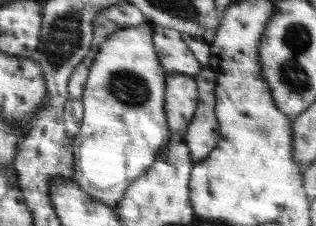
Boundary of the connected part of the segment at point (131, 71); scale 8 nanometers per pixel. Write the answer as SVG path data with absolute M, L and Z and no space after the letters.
M146 22L143 25L130 27L113 34L96 56L87 83L85 119L80 133L74 137L77 167L75 179L80 186L92 194L95 200L105 206L117 209L132 183L143 177L158 160L164 145L171 141L170 124L165 114L166 79L158 53L152 43L153 26Z

